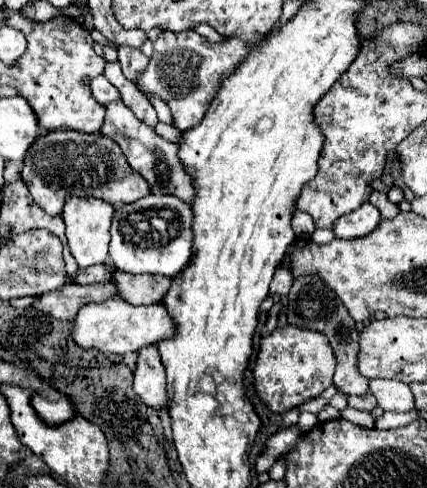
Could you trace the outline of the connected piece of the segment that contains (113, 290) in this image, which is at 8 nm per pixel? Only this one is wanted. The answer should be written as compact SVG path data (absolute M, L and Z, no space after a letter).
M113 283L105 285L71 285L61 287L49 293L43 293L37 301L37 309L53 315L61 321L73 321L83 305L101 303L105 299L113 299L117 295L117 287Z

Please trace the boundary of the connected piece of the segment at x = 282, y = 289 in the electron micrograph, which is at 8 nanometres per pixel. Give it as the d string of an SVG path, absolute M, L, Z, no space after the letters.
M279 267L275 271L275 277L271 281L271 293L279 293L279 295L287 295L293 283L293 275L287 267Z

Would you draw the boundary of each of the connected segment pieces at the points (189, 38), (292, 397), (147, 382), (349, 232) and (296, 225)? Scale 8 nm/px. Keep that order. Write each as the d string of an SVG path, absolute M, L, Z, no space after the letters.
M193 29L181 33L163 31L155 41L155 53L149 61L147 71L137 81L137 89L143 93L153 93L155 97L167 101L175 119L175 127L179 131L185 131L201 123L211 99L217 93L221 75L231 73L245 53L245 43L235 37L225 39L223 43L211 43Z
M297 325L277 327L265 335L259 345L257 361L253 367L257 395L275 413L285 413L303 405L311 397L319 397L331 383L335 371L335 355L327 337L319 331L301 329Z
M147 347L139 351L137 371L133 379L135 395L153 411L169 409L167 389L165 389L165 367L161 363L157 347Z
M367 201L361 207L357 207L355 211L343 215L335 223L333 231L335 231L335 237L339 239L359 239L359 237L373 233L379 223L381 223L379 209Z
M297 211L295 213L295 219L291 221L291 225L293 225L293 231L295 231L297 237L309 237L316 230L311 215L307 215L303 211Z

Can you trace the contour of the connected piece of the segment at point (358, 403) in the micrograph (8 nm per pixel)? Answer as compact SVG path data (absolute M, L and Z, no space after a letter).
M365 393L359 397L347 397L347 401L349 401L349 407L361 409L361 411L371 411L377 405L377 399L373 393Z

